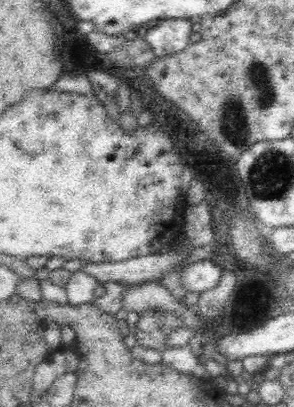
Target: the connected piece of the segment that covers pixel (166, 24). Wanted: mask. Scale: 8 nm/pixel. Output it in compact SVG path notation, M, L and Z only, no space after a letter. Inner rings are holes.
M160 19L157 25L144 32L143 38L150 44L157 58L184 50L192 34L190 19Z

